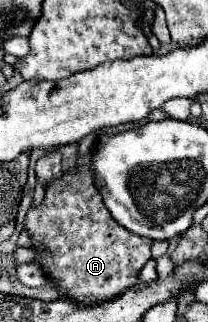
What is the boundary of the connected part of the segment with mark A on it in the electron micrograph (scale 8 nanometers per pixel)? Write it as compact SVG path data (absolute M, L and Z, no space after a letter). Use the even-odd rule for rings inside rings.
M91 166L85 168L73 168L65 172L61 178L53 180L45 188L45 198L39 206L33 206L25 216L25 228L29 230L33 238L33 246L43 248L37 256L37 264L43 266L43 270L51 276L57 290L61 290L63 296L69 296L75 302L81 304L95 304L101 300L111 300L119 294L123 294L127 288L139 284L139 270L151 260L151 240L143 236L129 234L123 226L119 226L109 210L103 204L103 198L99 190L93 186L93 170Z

